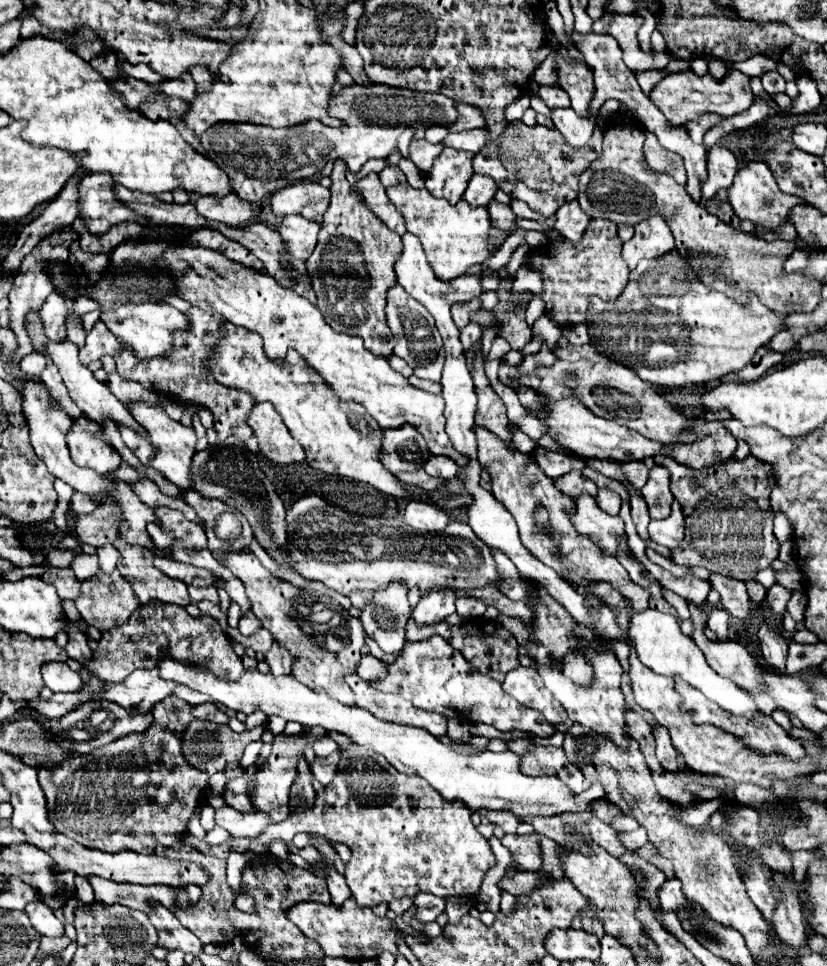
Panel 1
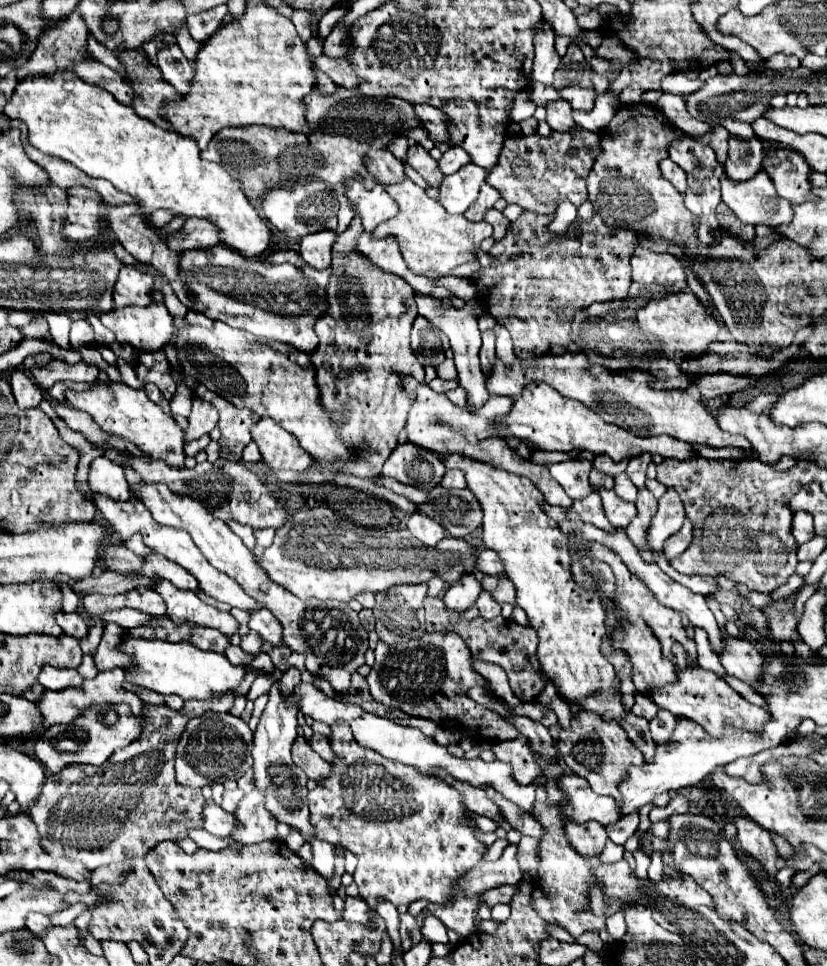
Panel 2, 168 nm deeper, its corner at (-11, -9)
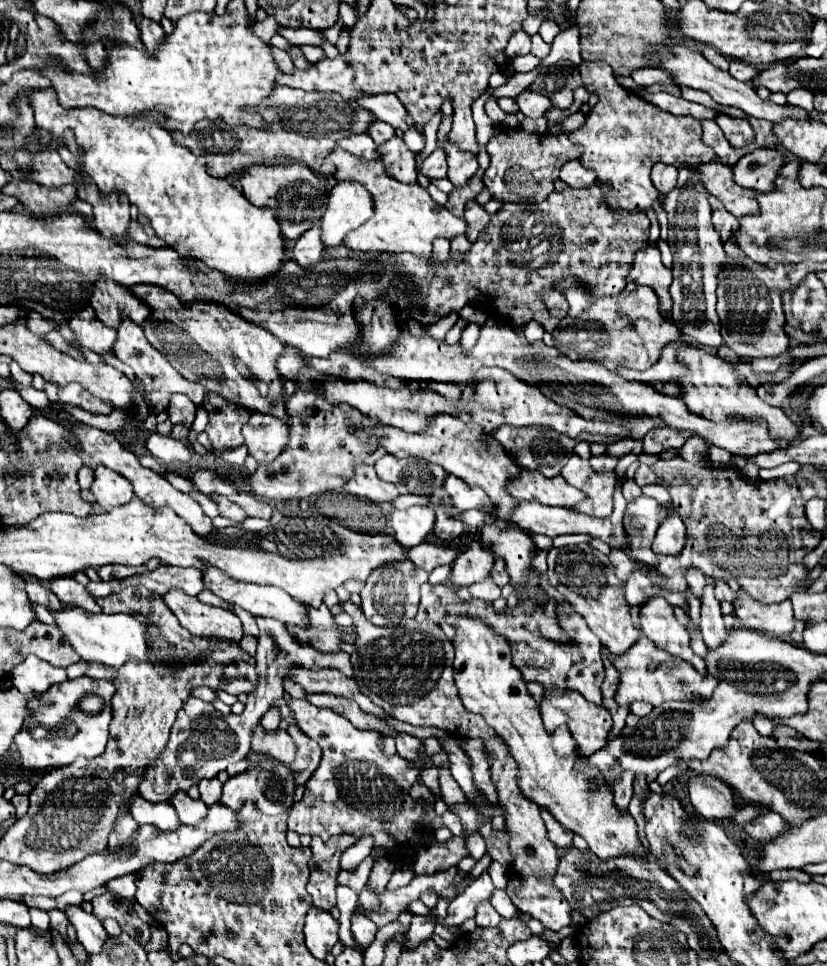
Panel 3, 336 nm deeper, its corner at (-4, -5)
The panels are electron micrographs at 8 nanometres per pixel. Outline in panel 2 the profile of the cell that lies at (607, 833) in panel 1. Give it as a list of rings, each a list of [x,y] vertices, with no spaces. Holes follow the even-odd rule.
[[[565,821],[565,829],[567,829],[567,839],[571,841],[573,849],[577,849],[579,855],[585,855],[585,857],[587,855],[597,857],[607,841],[607,833],[605,833],[603,825],[599,825],[595,821],[581,823],[581,825]]]

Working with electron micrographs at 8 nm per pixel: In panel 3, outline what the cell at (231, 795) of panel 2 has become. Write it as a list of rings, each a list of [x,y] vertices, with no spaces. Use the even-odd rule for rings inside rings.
[[[214,777],[214,779],[204,779],[198,783],[198,789],[200,789],[200,797],[206,801],[206,805],[212,805],[212,803],[218,803],[216,799],[222,797],[222,783]]]

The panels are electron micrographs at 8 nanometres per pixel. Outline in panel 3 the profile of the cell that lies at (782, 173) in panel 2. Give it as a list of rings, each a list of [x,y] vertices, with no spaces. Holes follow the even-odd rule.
[[[760,147],[736,161],[734,181],[760,193],[770,193],[776,189],[774,181],[780,175],[782,167],[784,155],[776,147]]]

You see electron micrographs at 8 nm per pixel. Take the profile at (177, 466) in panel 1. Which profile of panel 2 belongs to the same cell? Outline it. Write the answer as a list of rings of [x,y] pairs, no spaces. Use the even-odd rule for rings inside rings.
[[[93,381],[89,389],[85,391],[75,391],[75,389],[67,389],[65,391],[65,399],[81,411],[87,411],[93,415],[93,419],[107,431],[113,433],[121,439],[133,441],[141,451],[149,453],[153,459],[163,459],[173,467],[183,467],[183,443],[185,443],[185,433],[183,429],[173,421],[173,417],[169,417],[167,413],[163,413],[147,395],[143,389],[133,389],[127,387],[123,381]]]

